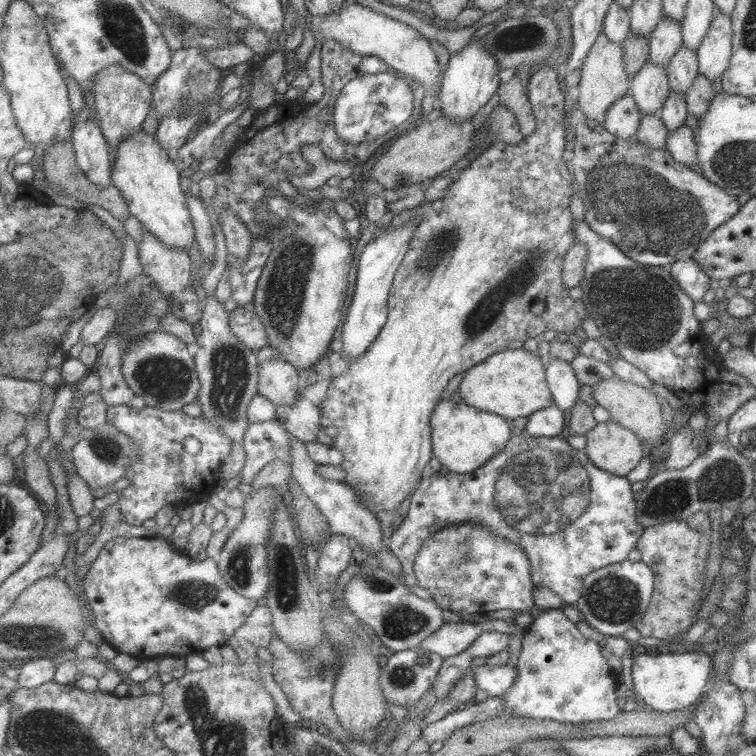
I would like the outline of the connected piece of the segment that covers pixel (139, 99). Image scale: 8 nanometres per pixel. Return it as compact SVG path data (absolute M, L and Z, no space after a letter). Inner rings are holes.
M112 65L108 69L102 69L102 73L98 73L98 86L94 94L98 119L113 151L128 137L134 137L134 133L142 130L146 116L150 115L155 102L153 85L147 83L142 75L126 69L124 65Z

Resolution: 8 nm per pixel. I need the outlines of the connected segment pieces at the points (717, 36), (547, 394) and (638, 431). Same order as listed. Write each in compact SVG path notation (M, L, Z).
M716 10L715 18L710 24L706 37L699 44L697 58L699 72L704 73L710 81L722 76L728 69L733 50L733 30L731 16Z
M524 347L503 350L466 371L458 392L465 403L478 410L502 415L502 418L529 417L538 410L554 405L545 370L538 353L532 353Z
M614 375L612 378L606 378L606 380L598 382L592 395L597 404L600 404L609 412L612 421L622 424L628 430L632 430L642 442L644 440L660 441L672 433L672 426L668 426L664 421L664 414L660 409L661 401L650 389Z

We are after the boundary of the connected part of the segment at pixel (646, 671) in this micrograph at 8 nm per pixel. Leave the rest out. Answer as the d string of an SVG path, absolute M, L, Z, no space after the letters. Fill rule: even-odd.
M634 650L631 668L633 688L647 708L660 712L682 710L698 702L698 698L708 687L712 665L712 658L701 651L662 654L654 650L650 652Z

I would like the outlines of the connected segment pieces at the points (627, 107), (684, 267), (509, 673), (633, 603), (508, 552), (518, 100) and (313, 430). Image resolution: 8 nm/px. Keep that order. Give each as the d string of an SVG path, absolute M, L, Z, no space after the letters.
M628 93L610 105L603 121L603 128L623 139L630 138L638 131L641 114L634 97Z
M690 258L679 259L669 266L672 277L676 279L680 288L694 300L702 301L704 294L710 288L711 278L706 274L703 267L700 267Z
M510 665L500 666L476 666L469 668L478 688L485 690L490 697L501 696L507 688L516 682L518 671Z
M630 562L603 566L586 575L581 598L577 601L582 620L605 638L621 636L646 614L654 593L654 572L648 565Z
M453 525L449 528L446 528L445 530L442 530L436 537L432 538L432 541L429 541L425 546L422 546L421 553L418 554L415 570L417 571L419 585L434 595L434 600L438 602L438 605L444 610L450 610L460 615L478 613L488 614L490 611L497 610L520 611L521 614L531 610L535 606L533 591L536 587L534 582L532 582L530 560L528 560L524 550L522 550L516 543L493 536L485 527L482 527L481 525Z
M512 72L505 74L502 82L503 84L496 92L498 101L515 115L523 136L532 134L537 125L532 113L532 105L527 93L524 92L520 78Z
M304 391L298 395L294 405L279 406L278 416L286 422L288 430L296 434L296 438L306 443L317 441L318 434L325 428L320 406L310 400Z

